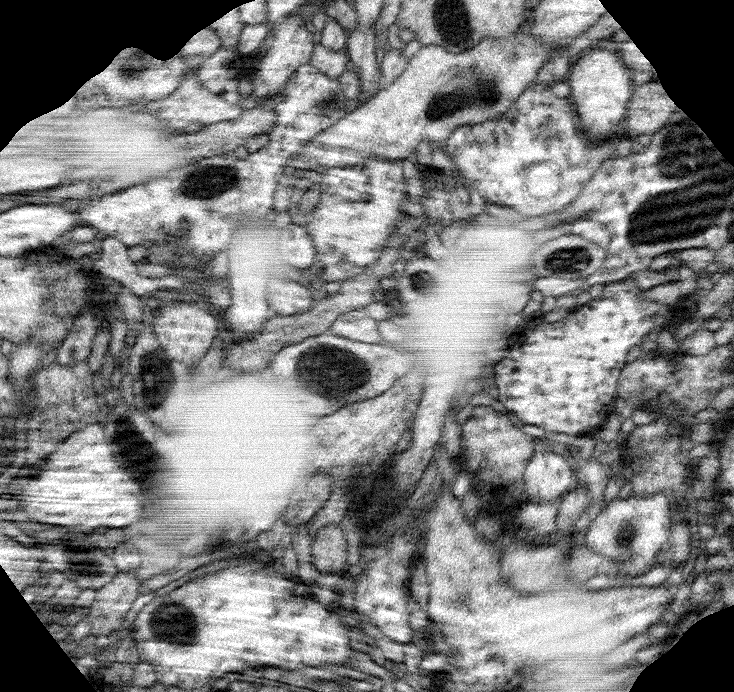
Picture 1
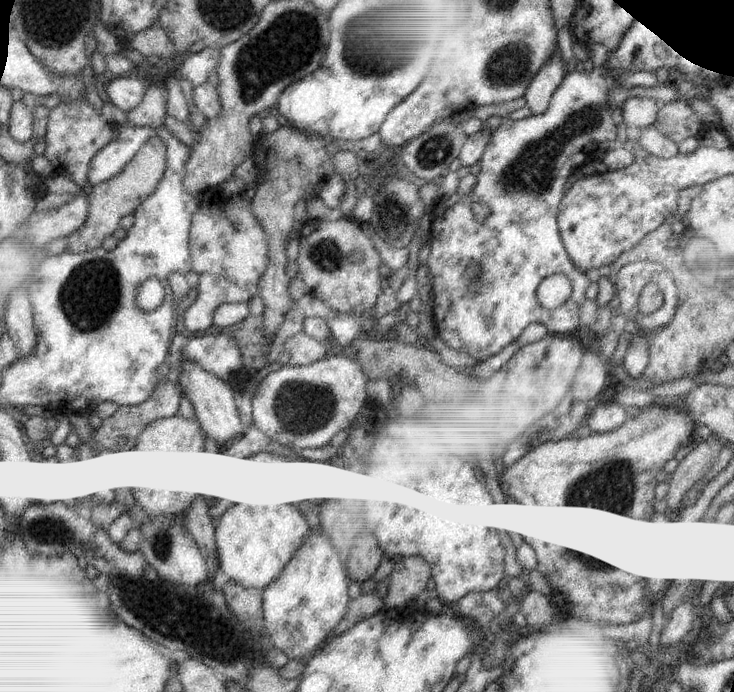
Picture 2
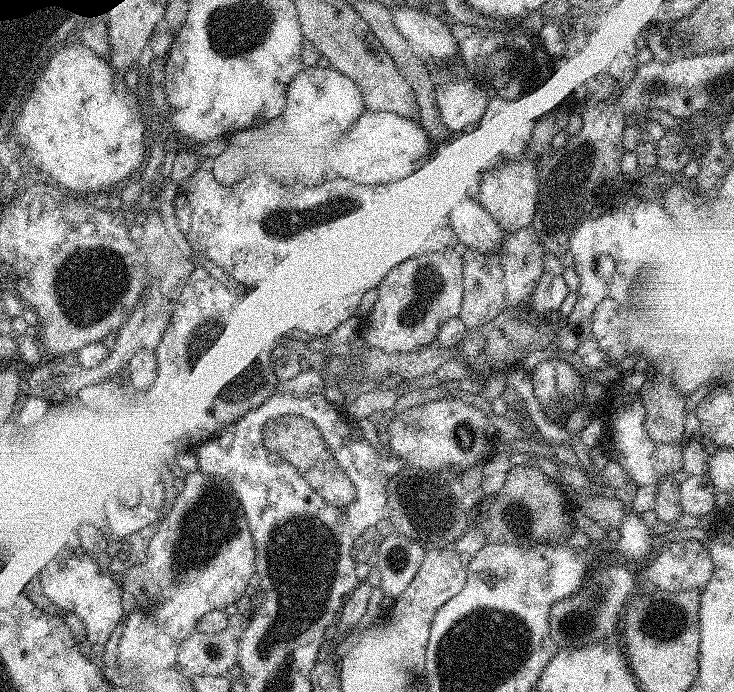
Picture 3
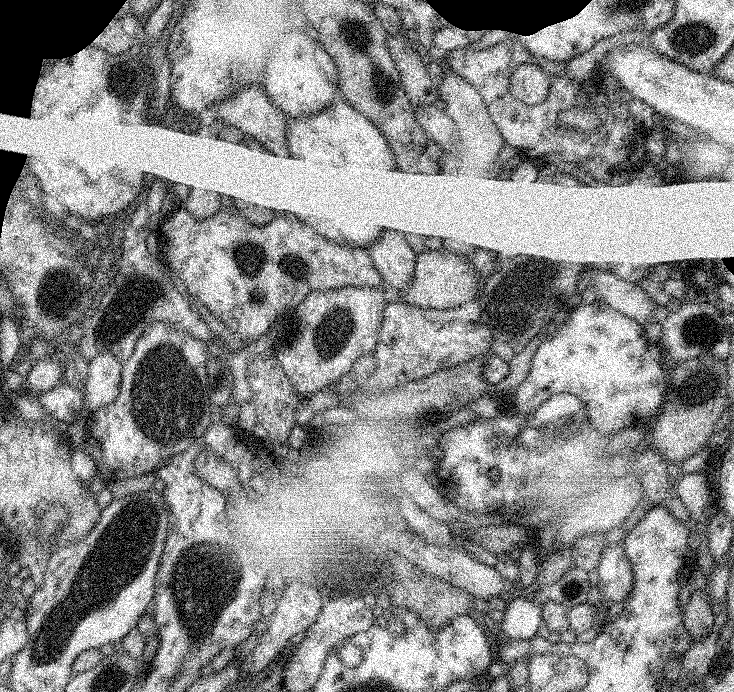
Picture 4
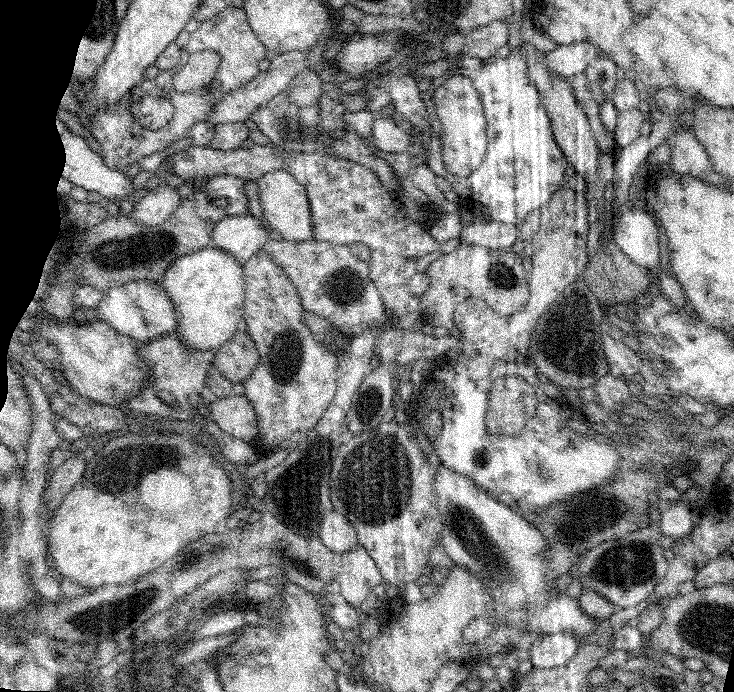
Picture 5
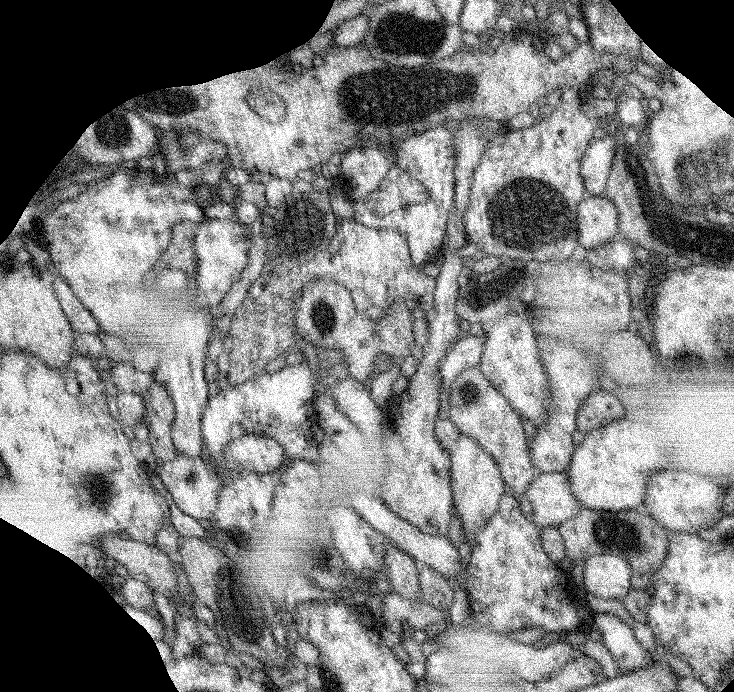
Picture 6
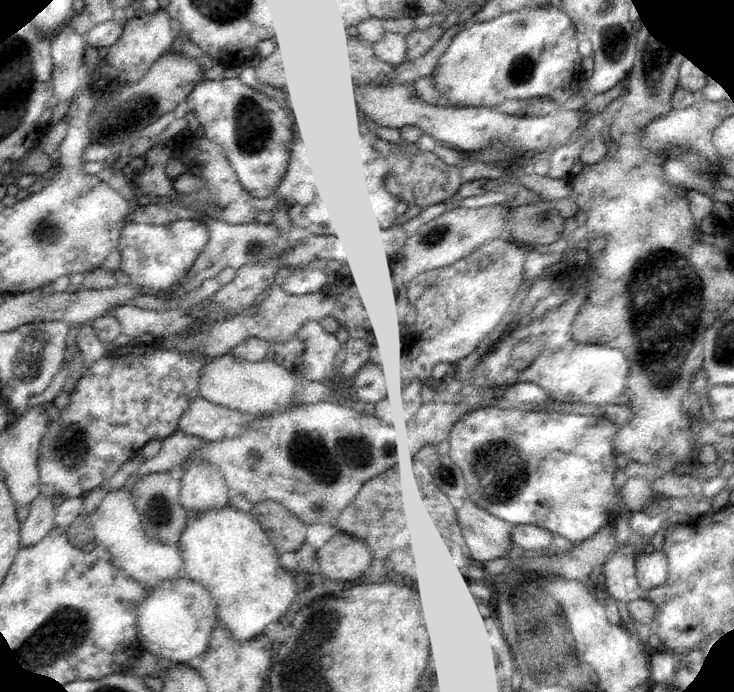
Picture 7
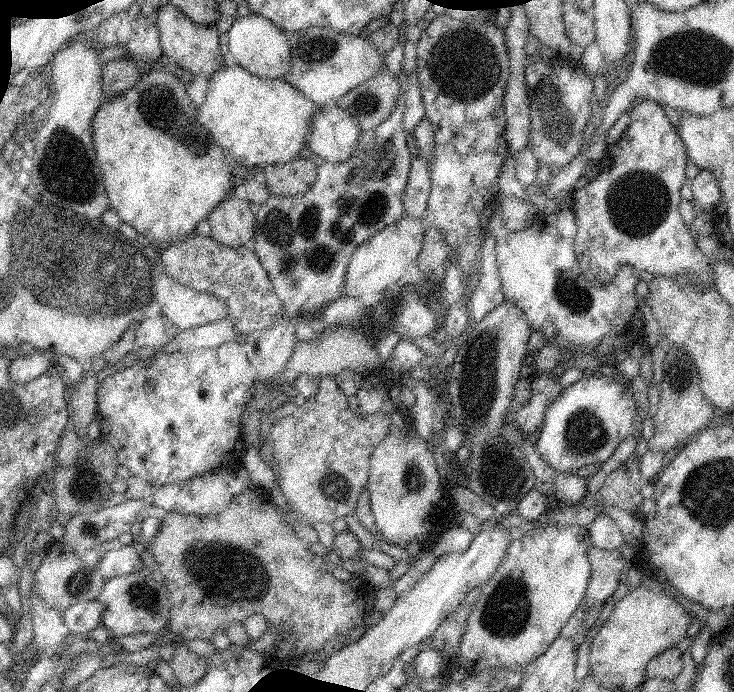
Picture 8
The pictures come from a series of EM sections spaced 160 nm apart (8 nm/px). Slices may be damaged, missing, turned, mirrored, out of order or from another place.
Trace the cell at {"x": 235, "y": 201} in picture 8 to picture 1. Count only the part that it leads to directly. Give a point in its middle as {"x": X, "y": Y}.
{"x": 328, "y": 548}

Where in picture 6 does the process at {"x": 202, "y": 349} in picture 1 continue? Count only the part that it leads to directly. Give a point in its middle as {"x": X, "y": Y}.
{"x": 477, "y": 483}

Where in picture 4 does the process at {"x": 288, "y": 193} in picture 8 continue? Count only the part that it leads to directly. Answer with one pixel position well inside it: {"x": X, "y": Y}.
{"x": 258, "y": 211}

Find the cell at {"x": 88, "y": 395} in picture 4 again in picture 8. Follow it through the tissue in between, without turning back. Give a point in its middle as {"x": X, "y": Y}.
{"x": 183, "y": 308}

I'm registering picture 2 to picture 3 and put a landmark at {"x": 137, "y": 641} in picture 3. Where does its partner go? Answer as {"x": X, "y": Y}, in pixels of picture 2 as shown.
{"x": 706, "y": 169}

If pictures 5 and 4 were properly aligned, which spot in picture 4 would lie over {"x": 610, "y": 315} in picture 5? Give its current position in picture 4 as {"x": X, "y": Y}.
{"x": 385, "y": 612}

